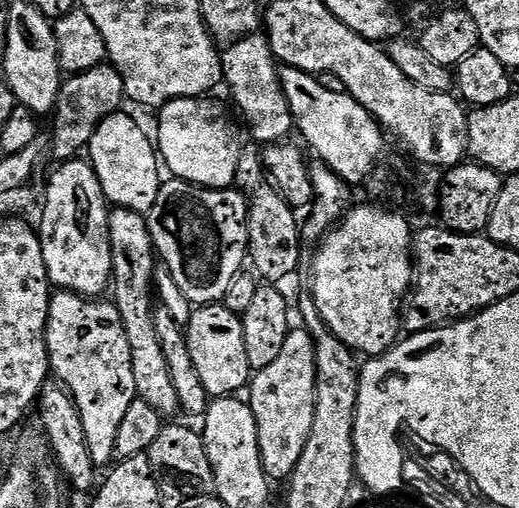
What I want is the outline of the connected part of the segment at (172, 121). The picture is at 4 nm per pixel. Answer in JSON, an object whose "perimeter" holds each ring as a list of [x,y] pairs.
{"perimeter":[[[212,97],[180,98],[171,100],[165,106],[160,107],[157,118],[157,134],[155,132],[155,146],[159,151],[160,161],[164,169],[172,177],[182,178],[196,186],[206,186],[208,190],[228,190],[235,183],[235,168],[239,164],[242,139],[237,139],[225,110],[217,102],[212,102]]]}

